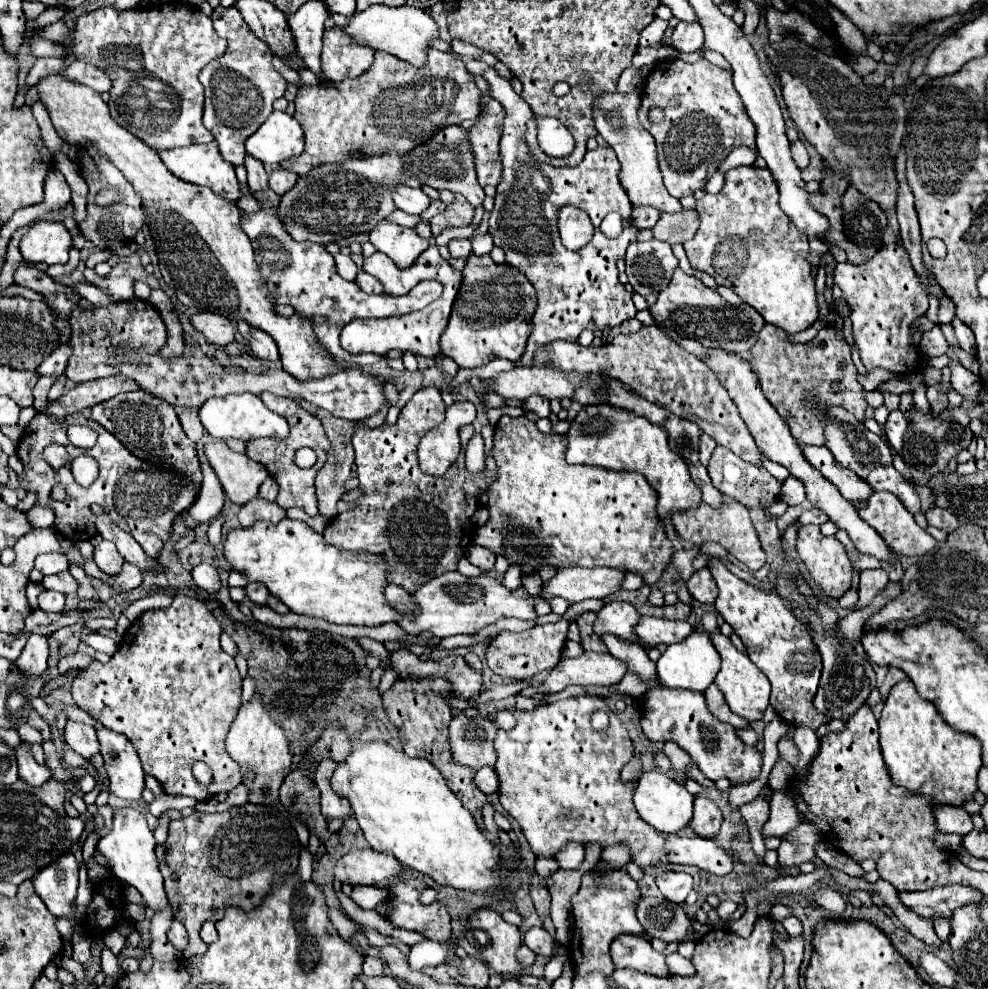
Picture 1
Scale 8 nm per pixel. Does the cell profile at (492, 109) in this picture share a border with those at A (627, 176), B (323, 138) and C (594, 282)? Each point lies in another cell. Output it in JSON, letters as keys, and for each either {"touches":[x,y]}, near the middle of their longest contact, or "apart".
{"A":"apart","B":{"touches":[480,109]},"C":{"touches":[500,137]}}

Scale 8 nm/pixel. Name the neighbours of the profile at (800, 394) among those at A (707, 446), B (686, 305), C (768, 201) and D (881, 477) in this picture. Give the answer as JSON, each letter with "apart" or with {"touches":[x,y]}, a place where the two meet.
{"A":"apart","B":{"touches":[756,337]},"C":{"touches":[777,327]},"D":{"touches":[841,407]}}

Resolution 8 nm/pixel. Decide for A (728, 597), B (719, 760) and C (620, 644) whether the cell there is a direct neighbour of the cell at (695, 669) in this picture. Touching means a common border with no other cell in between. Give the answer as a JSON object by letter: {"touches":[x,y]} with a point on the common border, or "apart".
{"A":"apart","B":{"touches":[680,688]},"C":{"touches":[655,670]}}

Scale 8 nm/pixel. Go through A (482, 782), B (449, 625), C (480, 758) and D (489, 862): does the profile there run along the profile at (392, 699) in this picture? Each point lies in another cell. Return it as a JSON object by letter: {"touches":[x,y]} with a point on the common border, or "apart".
{"A":{"touches":[476,785]},"B":"apart","C":{"touches":[450,748]},"D":{"touches":[446,784]}}

